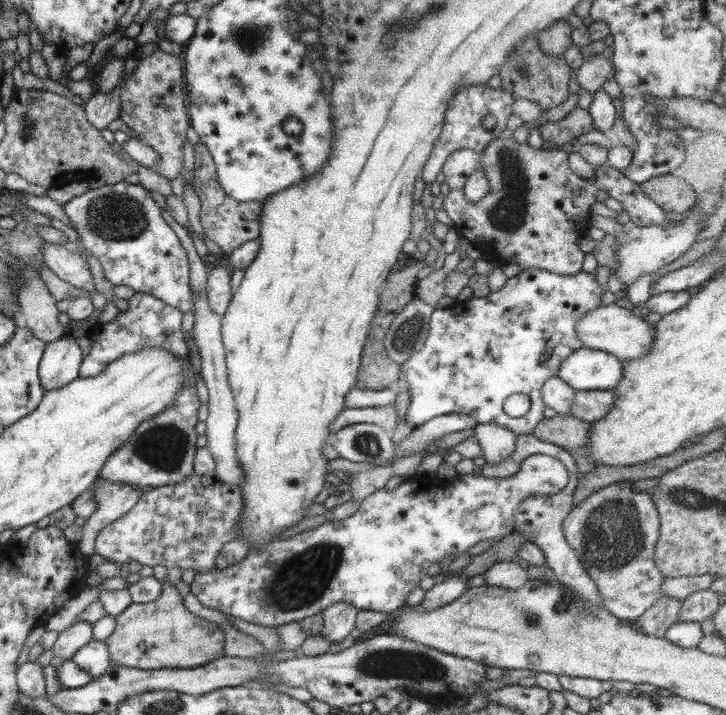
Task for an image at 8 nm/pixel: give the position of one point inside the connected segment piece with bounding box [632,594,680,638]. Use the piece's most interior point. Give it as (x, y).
(656, 620)

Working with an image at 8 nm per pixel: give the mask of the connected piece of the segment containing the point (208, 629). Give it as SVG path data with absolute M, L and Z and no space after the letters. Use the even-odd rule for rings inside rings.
M167 579L161 586L161 593L152 602L143 604L132 603L114 617L115 629L104 641L111 666L144 670L161 668L189 669L215 661L224 657L224 634L213 622L206 622L191 614L182 604L182 598L174 586ZM173 640L185 640L195 644L165 644ZM171 648L179 652L193 652L193 654L179 654L179 658L169 658Z

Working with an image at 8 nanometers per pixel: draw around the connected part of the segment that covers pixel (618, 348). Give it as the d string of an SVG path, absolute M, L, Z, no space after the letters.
M610 303L585 312L583 317L577 319L575 332L577 332L577 340L583 344L583 347L603 351L618 358L619 362L627 363L631 359L647 355L651 341L653 341L655 328L644 318L636 317L631 310Z

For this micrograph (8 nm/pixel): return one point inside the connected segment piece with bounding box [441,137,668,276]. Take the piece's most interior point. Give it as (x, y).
(528, 216)

